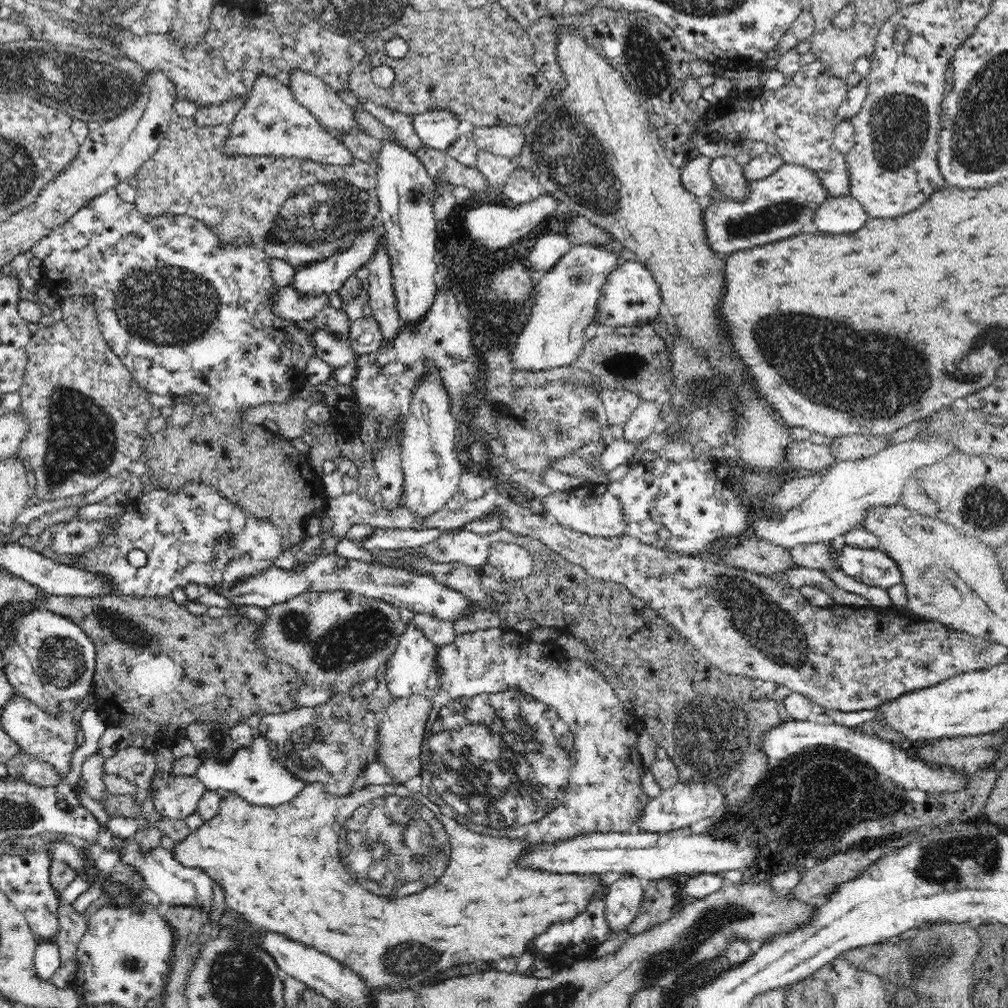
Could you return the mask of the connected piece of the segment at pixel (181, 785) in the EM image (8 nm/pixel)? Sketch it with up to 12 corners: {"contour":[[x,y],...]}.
{"contour":[[155,777],[156,811],[174,820],[196,814],[208,792],[198,777]]}

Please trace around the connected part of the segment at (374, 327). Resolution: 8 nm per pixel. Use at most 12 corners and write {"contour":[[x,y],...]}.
{"contour":[[373,316],[354,321],[349,346],[356,356],[383,345]]}

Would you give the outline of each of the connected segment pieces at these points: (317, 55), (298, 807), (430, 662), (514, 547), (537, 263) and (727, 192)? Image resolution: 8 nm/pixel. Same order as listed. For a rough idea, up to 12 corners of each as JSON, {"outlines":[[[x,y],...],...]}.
{"outlines":[[[216,3],[190,50],[128,31],[125,53],[163,68],[198,108],[246,104],[270,77],[310,73],[339,94],[361,42],[288,4]],[[236,792],[176,845],[374,988],[522,956],[612,884],[430,798]],[[417,623],[400,634],[387,661],[387,688],[426,688],[439,648]],[[496,541],[487,563],[508,582],[530,576],[533,556],[520,542]],[[546,232],[527,257],[530,272],[545,275],[572,247],[566,237]],[[718,157],[711,177],[728,201],[745,205],[753,180],[732,157]]]}

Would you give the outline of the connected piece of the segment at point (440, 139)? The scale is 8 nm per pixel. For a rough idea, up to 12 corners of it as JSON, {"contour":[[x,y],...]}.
{"contour":[[426,110],[413,125],[428,146],[443,151],[459,138],[450,110]]}

